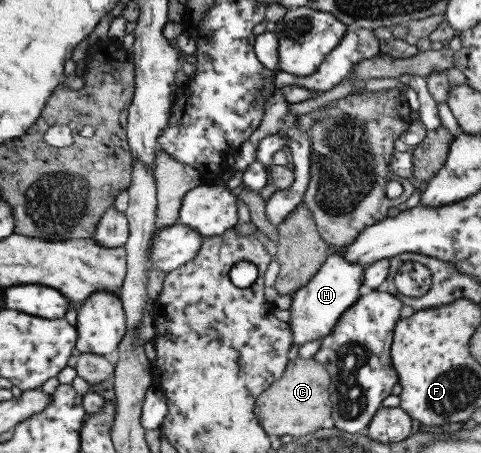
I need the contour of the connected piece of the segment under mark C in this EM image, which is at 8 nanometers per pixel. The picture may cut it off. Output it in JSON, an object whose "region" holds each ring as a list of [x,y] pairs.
{"region":[[[300,356],[296,357],[294,362],[287,362],[286,371],[280,380],[273,382],[263,394],[256,400],[254,412],[256,412],[257,420],[264,432],[272,436],[293,436],[303,437],[313,434],[318,429],[322,429],[322,424],[326,422],[326,418],[330,418],[332,414],[332,402],[330,399],[330,375],[320,365],[316,358],[302,359]]]}

